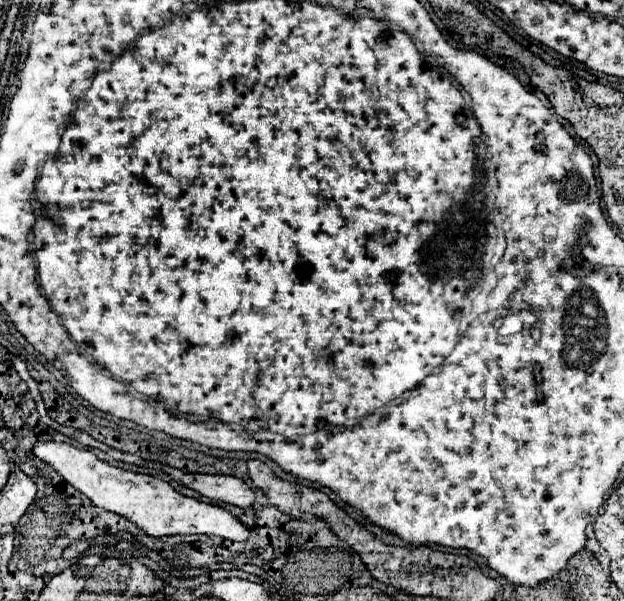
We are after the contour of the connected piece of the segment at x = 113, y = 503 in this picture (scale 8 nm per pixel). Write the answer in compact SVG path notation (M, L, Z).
M37 441L37 445L33 447L33 455L49 463L69 485L73 485L83 495L87 495L93 501L93 505L103 507L107 511L115 511L131 519L147 535L163 537L163 535L179 535L179 533L183 535L205 533L205 535L217 535L217 537L231 539L231 541L247 541L249 537L253 537L253 529L243 525L243 521L239 521L227 509L213 505L213 503L199 501L195 497L181 495L161 477L113 467L97 459L95 453L89 449L77 449L71 443Z

